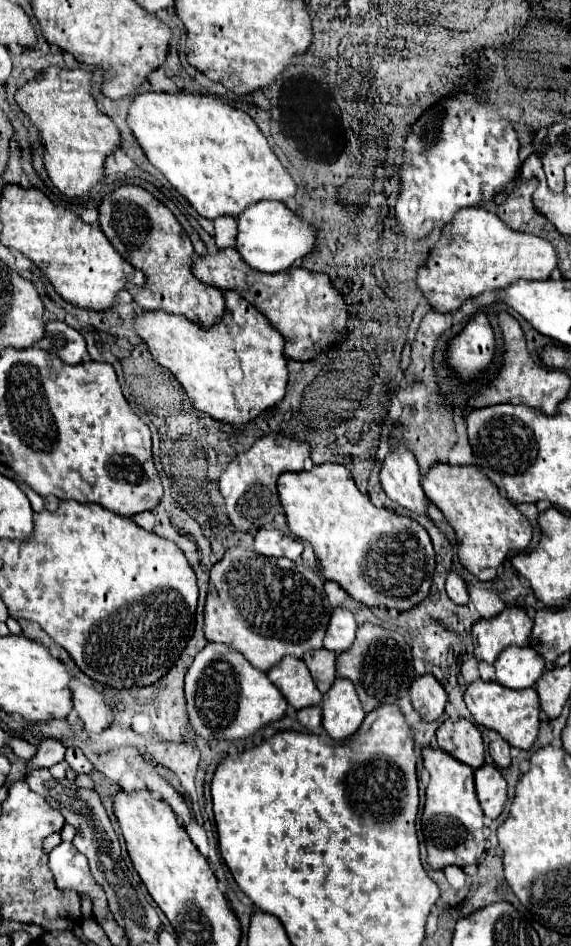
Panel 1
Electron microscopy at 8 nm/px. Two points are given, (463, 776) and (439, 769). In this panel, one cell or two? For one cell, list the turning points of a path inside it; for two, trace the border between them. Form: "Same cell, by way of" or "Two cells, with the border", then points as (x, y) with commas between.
Same cell, by way of (452, 767)

